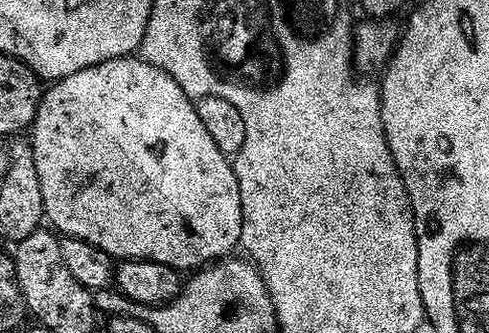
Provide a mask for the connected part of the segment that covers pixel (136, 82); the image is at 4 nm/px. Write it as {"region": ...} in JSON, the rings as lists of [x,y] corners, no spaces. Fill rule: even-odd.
{"region":[[[132,56],[94,66],[85,72],[77,72],[54,83],[50,89],[46,91],[43,101],[40,102],[39,114],[35,117],[33,145],[37,172],[43,189],[45,218],[48,223],[52,222],[50,225],[60,235],[68,234],[68,239],[88,242],[91,246],[110,254],[115,260],[156,262],[180,272],[195,272],[200,268],[222,262],[228,256],[234,255],[231,254],[234,250],[240,249],[243,241],[243,209],[234,165],[217,147],[205,124],[198,118],[196,103],[187,99],[188,91],[179,86],[177,80],[173,80],[156,66],[150,66],[142,57]]]}

